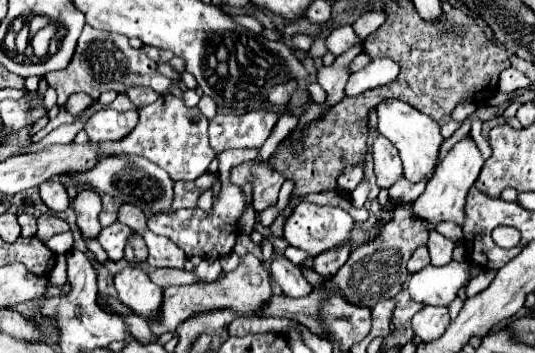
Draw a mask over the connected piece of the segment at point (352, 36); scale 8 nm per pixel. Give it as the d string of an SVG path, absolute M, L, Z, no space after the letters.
M341 26L341 28L335 28L331 34L329 34L329 38L327 38L327 48L335 54L335 56L339 56L339 54L343 54L343 52L347 52L349 48L353 48L353 46L363 46L363 38L359 38L357 34L355 34L355 30L353 30L353 26Z

